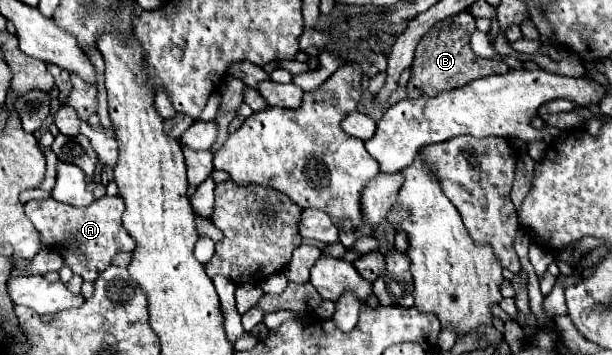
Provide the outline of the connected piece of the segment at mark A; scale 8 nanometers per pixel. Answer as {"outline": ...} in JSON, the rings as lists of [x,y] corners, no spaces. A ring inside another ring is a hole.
{"outline":[[[101,197],[93,201],[91,207],[83,209],[57,203],[55,199],[25,203],[25,215],[41,233],[43,245],[47,249],[51,245],[53,251],[59,251],[59,255],[65,259],[65,265],[85,281],[95,281],[111,265],[111,259],[117,253],[133,251],[135,243],[129,239],[129,233],[121,225],[123,211],[125,203],[121,197]]]}

